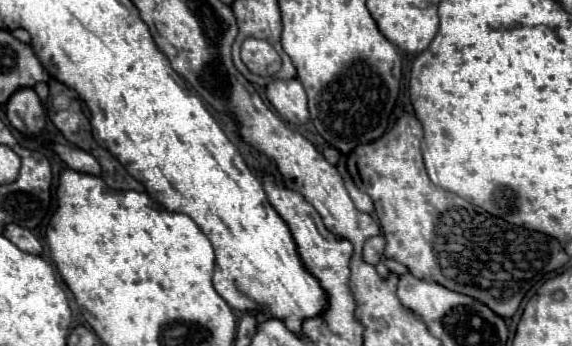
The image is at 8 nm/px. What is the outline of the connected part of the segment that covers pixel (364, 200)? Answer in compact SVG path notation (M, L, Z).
M341 155L341 159L339 159L339 163L337 163L337 169L339 169L339 173L341 173L343 181L345 181L345 187L347 187L349 195L351 195L353 203L357 205L357 209L361 209L363 213L373 213L373 201L371 201L371 197L369 197L367 193L363 193L363 191L359 191L359 189L355 187L355 183L351 181L351 177L349 177L349 173L347 173L345 157L343 157L343 155Z

